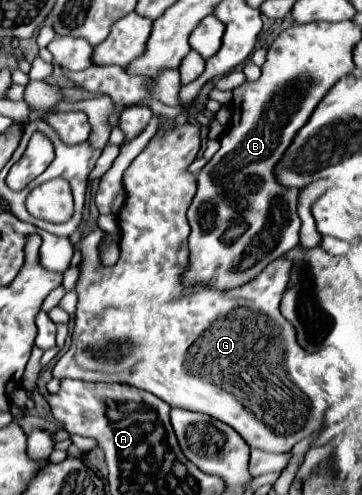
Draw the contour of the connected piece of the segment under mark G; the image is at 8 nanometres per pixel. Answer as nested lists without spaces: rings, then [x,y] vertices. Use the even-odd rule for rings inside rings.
[[[160,116],[160,126],[158,132],[152,136],[152,140],[148,142],[148,146],[132,160],[132,164],[126,168],[122,184],[124,184],[124,192],[126,192],[126,206],[118,212],[116,220],[120,226],[120,258],[114,266],[102,266],[100,258],[98,258],[98,242],[102,238],[102,230],[96,228],[92,230],[88,236],[84,236],[80,242],[76,242],[74,246],[80,250],[82,260],[80,260],[80,276],[76,280],[74,292],[78,294],[78,306],[76,306],[76,326],[74,326],[74,334],[72,334],[72,348],[70,352],[66,352],[54,366],[54,378],[76,378],[76,380],[92,380],[92,382],[122,382],[122,384],[130,384],[134,388],[142,388],[146,392],[152,392],[154,396],[162,398],[166,404],[170,404],[172,408],[186,408],[192,412],[202,412],[208,414],[228,426],[232,426],[250,448],[260,448],[266,452],[290,452],[294,444],[298,444],[300,440],[308,438],[310,434],[318,432],[324,426],[324,412],[336,402],[342,400],[346,396],[346,388],[344,388],[344,360],[338,358],[334,348],[324,348],[320,352],[306,352],[302,350],[302,346],[298,346],[296,342],[296,330],[294,326],[280,314],[280,298],[288,286],[290,280],[290,272],[292,272],[292,262],[288,258],[276,258],[274,262],[270,262],[270,266],[266,266],[266,270],[262,270],[262,274],[258,274],[258,278],[252,278],[246,286],[238,286],[234,290],[214,290],[212,286],[184,286],[182,284],[182,274],[188,266],[188,234],[190,234],[190,226],[186,220],[186,210],[196,194],[196,176],[188,172],[188,166],[194,162],[196,154],[200,150],[200,128],[196,124],[176,124],[172,118],[168,116]]]

